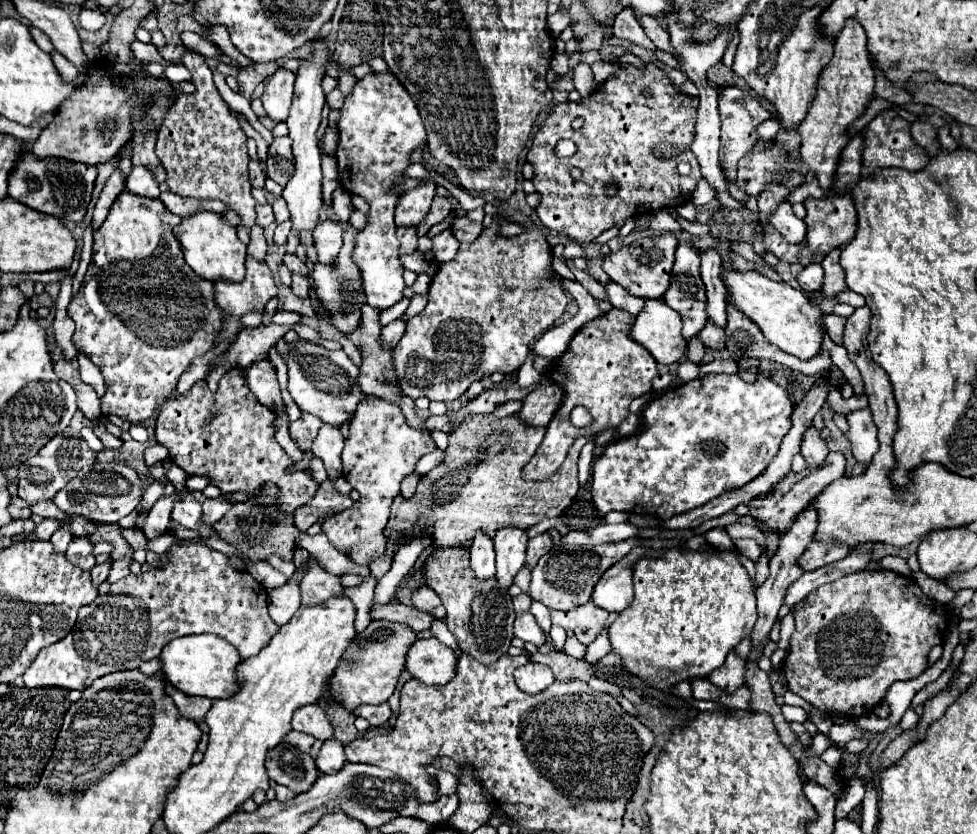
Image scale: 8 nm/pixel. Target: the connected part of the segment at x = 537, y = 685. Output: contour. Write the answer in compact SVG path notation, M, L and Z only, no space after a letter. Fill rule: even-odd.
M528 662L520 668L516 668L514 678L516 678L518 688L526 694L538 694L554 682L552 670L544 664L536 664L536 662Z

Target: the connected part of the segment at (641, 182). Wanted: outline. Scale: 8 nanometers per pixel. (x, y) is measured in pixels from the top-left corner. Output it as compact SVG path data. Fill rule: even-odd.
M653 63L646 64L642 70L632 64L622 64L590 96L580 98L580 102L556 104L548 118L540 124L540 130L536 132L532 148L526 156L534 168L532 182L542 198L536 208L540 222L550 230L586 244L594 242L614 224L622 226L628 216L640 216L660 208L676 208L686 204L696 188L696 182L702 178L696 156L688 150L678 158L658 160L652 154L652 146L658 142L690 146L696 136L696 114L698 98L676 90L668 74ZM646 90L650 96L644 96ZM574 118L584 118L584 126L580 130L570 128ZM562 138L574 140L574 156L558 158L554 154L556 142ZM680 162L688 162L692 166L688 176L678 174ZM572 168L582 170L578 180L572 178ZM610 180L616 180L620 188L618 196L614 198L602 196L602 184Z

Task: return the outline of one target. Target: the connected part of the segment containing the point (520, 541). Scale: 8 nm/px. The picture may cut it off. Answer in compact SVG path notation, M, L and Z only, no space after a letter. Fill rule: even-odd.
M506 526L496 532L494 536L496 578L502 588L512 586L518 570L524 566L526 544L528 544L528 534L522 528Z

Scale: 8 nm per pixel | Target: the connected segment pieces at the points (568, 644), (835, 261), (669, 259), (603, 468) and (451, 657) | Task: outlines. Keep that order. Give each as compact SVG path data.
M572 636L572 638L566 638L566 642L564 642L564 650L566 650L566 654L568 654L568 656L582 658L582 656L584 656L586 646L582 646L582 644Z
M842 248L830 252L830 254L822 260L824 282L822 282L822 290L816 292L816 298L812 298L814 304L820 304L824 298L828 298L828 296L836 296L838 292L846 290L844 270L842 270L842 266L840 266L840 252L842 252Z
M662 232L660 236L642 238L634 242L634 246L622 246L618 252L604 258L602 268L612 282L624 286L630 294L640 298L662 298L666 288L670 286L670 272L676 248L678 248L678 238L672 236L670 232Z
M758 372L756 382L742 382L738 374L708 374L670 388L656 396L640 414L642 426L636 434L606 446L592 466L592 500L600 516L612 510L668 520L698 508L712 498L742 488L758 478L778 454L782 436L790 430L794 402L786 388L776 384L766 372Z
M438 638L418 640L408 650L406 670L424 684L442 686L454 678L458 656Z

